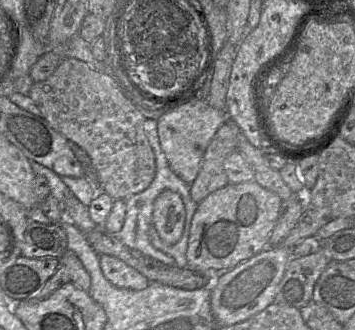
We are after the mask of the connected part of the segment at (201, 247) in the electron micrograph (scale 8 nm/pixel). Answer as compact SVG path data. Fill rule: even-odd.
M255 180L238 184L228 184L210 193L202 200L193 216L187 249L187 268L212 275L212 279L219 273L229 271L242 262L257 255L269 246L271 233L277 223L282 199L274 192L262 187Z

